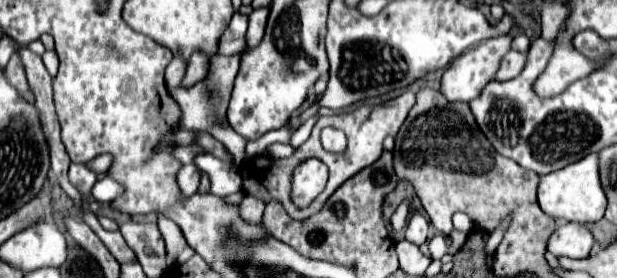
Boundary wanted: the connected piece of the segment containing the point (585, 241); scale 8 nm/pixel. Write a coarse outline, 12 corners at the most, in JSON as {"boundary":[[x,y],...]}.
{"boundary":[[559,223],[547,241],[555,257],[583,259],[593,247],[585,225]]}

